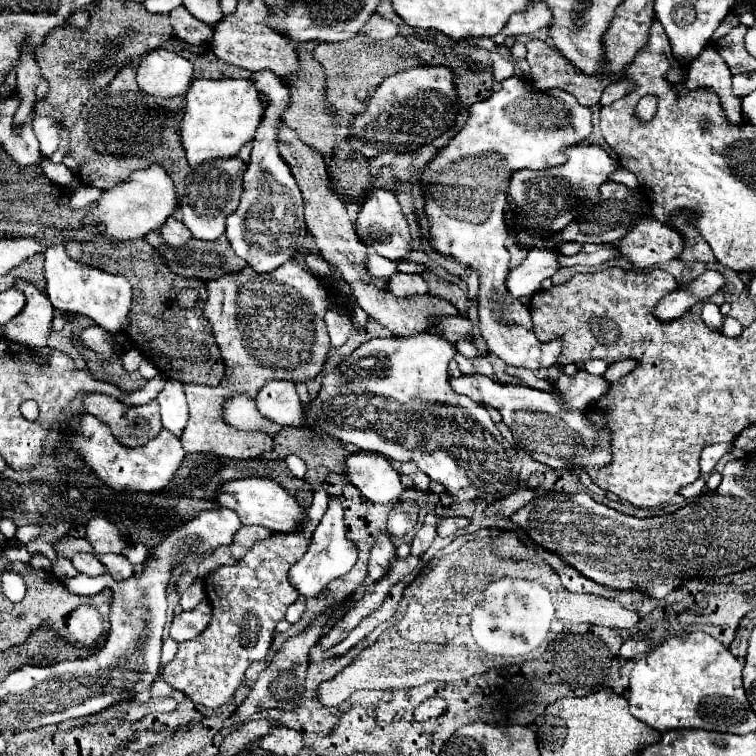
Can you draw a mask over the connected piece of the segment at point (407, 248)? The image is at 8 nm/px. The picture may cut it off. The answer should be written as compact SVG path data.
M372 190L372 194L366 196L362 202L362 208L358 212L356 220L356 230L362 242L370 244L380 256L388 260L406 260L412 254L412 236L410 236L410 226L408 218L402 212L402 206L398 204L396 196L388 190Z

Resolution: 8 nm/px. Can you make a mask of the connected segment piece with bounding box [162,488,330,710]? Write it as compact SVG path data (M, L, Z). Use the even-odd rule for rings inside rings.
M326 490L314 492L310 510L310 530L306 534L276 534L284 538L266 538L256 542L246 556L234 566L222 566L218 572L206 576L204 588L212 604L212 620L206 630L190 640L182 642L176 658L164 666L162 678L174 688L184 692L196 704L206 708L224 706L244 680L246 668L254 660L264 660L270 650L274 628L284 620L286 610L298 600L298 592L288 582L288 570L296 564L308 548L314 526L326 512L330 496Z

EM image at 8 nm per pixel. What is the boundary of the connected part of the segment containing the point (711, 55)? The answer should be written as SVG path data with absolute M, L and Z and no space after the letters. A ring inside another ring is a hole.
M708 46L698 58L694 58L688 64L688 88L694 90L696 86L706 86L712 88L718 96L720 102L728 114L728 120L734 124L740 124L742 118L742 106L740 106L740 98L734 96L732 92L732 74L726 66L726 62L722 60L722 56Z

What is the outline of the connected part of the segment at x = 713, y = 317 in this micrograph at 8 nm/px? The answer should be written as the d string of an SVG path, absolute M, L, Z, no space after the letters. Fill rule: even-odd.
M710 300L702 302L702 306L700 306L700 318L706 322L706 326L710 326L714 330L722 328L722 318L724 316L722 316L720 308L714 302L710 302Z

